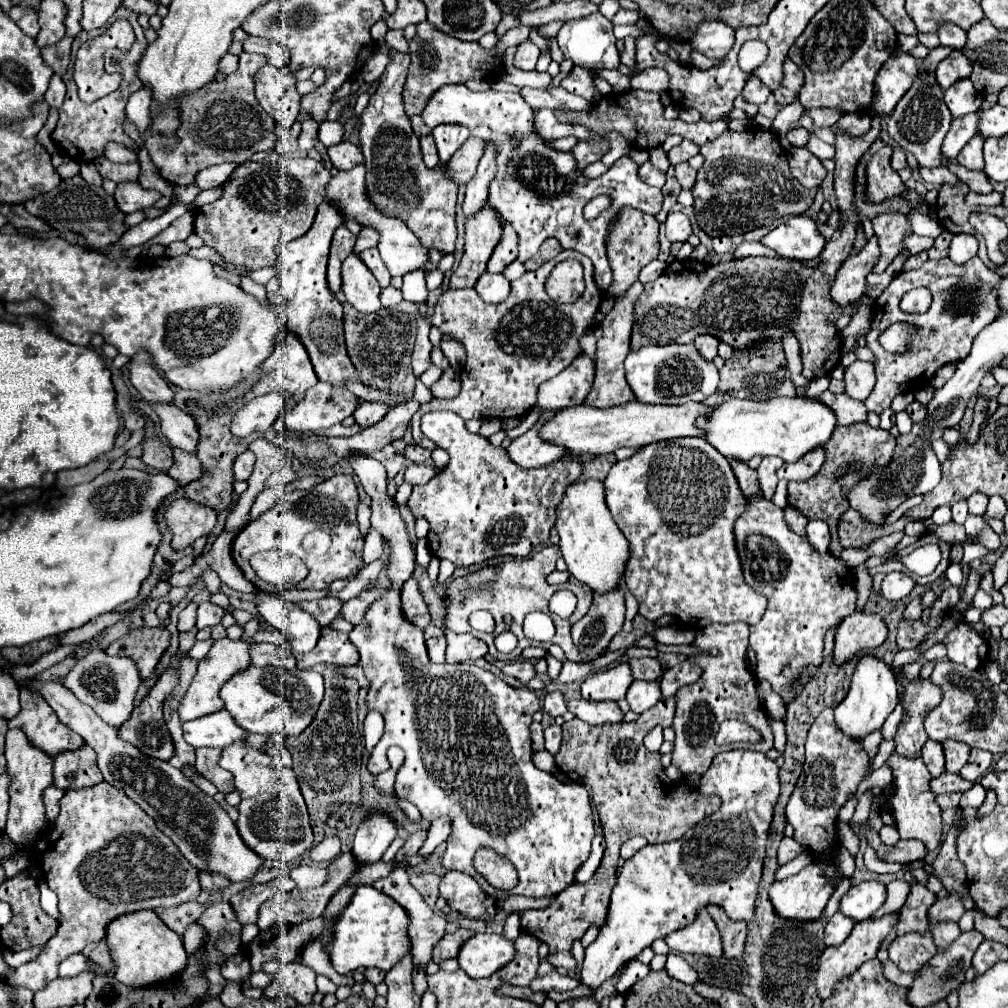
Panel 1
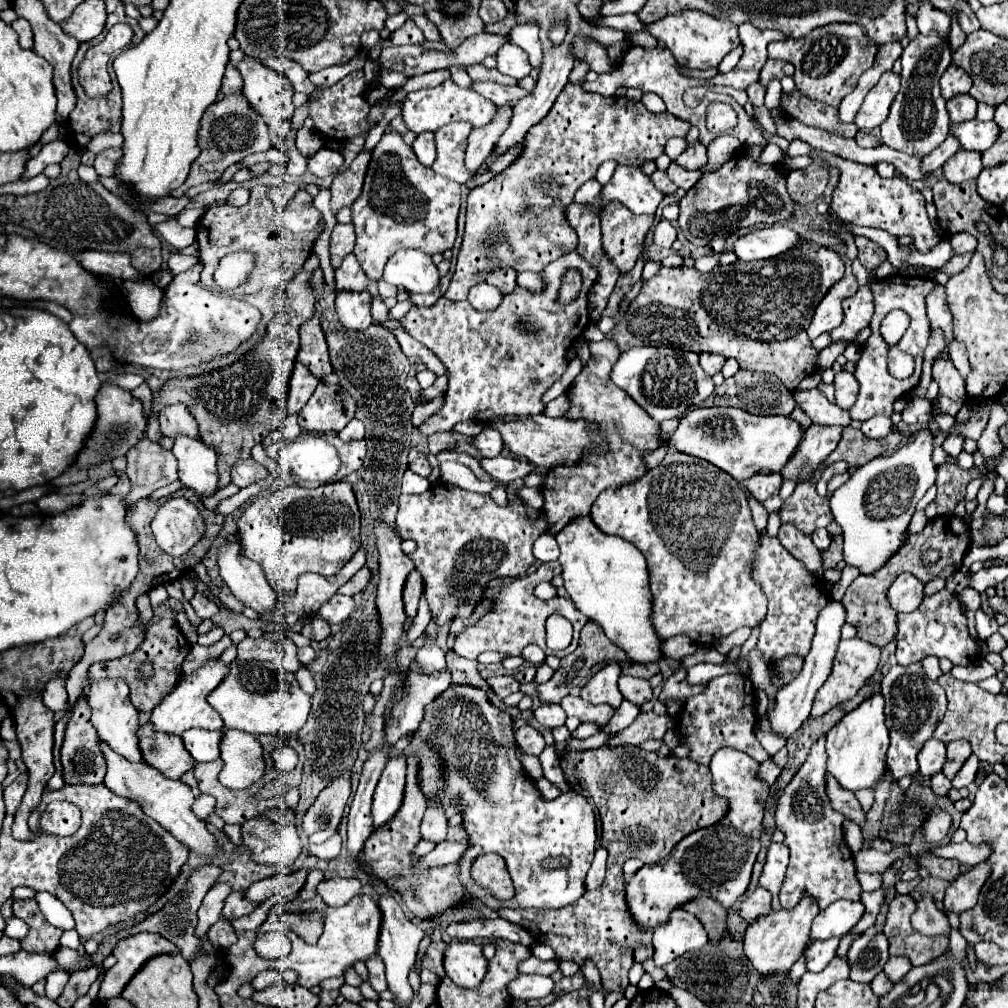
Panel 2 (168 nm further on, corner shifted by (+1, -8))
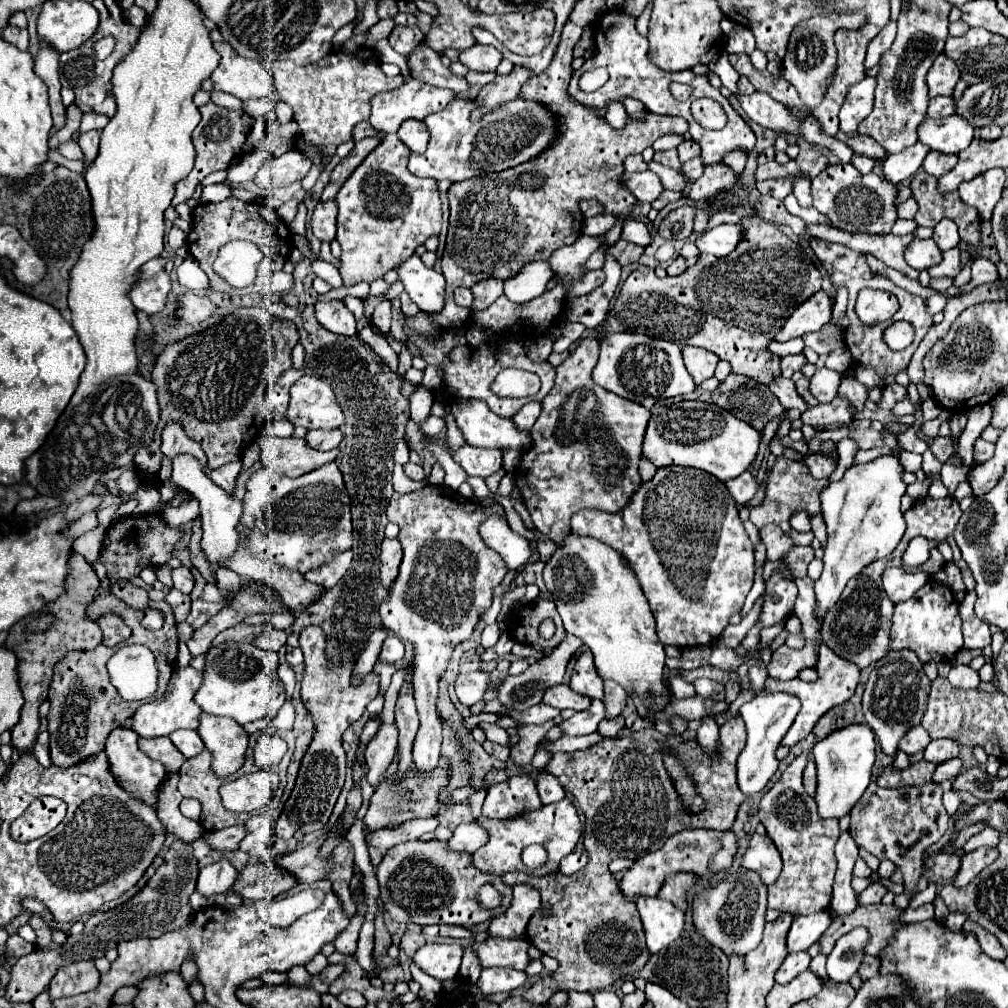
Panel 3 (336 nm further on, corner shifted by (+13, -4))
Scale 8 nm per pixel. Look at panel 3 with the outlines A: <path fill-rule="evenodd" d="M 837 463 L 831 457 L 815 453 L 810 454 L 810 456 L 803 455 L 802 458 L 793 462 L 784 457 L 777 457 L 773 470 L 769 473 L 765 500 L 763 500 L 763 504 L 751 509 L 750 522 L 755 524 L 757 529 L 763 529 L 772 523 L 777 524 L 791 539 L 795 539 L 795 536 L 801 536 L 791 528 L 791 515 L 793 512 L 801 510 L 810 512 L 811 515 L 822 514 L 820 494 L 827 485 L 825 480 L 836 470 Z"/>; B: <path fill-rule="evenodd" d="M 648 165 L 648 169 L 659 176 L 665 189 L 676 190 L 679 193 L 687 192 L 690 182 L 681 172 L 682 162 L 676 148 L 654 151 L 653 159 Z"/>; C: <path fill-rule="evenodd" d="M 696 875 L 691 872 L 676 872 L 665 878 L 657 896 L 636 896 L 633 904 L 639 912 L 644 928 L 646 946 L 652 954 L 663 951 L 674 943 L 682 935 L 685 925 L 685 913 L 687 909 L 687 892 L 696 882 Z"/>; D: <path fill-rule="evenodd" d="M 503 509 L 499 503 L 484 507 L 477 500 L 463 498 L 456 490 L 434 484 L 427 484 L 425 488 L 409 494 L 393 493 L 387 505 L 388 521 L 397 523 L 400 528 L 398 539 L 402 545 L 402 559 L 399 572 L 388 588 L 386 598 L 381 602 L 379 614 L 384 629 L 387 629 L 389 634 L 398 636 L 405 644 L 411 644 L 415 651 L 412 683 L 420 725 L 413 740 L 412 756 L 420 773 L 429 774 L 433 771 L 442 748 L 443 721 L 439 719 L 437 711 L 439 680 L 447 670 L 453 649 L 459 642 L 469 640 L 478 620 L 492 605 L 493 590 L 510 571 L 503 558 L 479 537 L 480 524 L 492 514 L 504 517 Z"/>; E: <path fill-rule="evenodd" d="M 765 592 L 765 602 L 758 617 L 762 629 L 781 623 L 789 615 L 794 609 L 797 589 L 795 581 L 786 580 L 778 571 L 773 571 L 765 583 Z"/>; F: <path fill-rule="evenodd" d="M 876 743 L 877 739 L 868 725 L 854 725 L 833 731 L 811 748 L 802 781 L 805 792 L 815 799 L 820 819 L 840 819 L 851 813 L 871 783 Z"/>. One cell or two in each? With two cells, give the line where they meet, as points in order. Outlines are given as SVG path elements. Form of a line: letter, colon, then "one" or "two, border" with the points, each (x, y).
A: two, border (796, 460), (801, 462), (814, 478), (824, 480)
B: two, border (651, 159), (663, 165), (673, 167), (680, 172)
C: two, border (657, 897), (670, 901), (683, 911)
D: one
E: one
F: two, border (812, 756), (815, 765), (814, 796)

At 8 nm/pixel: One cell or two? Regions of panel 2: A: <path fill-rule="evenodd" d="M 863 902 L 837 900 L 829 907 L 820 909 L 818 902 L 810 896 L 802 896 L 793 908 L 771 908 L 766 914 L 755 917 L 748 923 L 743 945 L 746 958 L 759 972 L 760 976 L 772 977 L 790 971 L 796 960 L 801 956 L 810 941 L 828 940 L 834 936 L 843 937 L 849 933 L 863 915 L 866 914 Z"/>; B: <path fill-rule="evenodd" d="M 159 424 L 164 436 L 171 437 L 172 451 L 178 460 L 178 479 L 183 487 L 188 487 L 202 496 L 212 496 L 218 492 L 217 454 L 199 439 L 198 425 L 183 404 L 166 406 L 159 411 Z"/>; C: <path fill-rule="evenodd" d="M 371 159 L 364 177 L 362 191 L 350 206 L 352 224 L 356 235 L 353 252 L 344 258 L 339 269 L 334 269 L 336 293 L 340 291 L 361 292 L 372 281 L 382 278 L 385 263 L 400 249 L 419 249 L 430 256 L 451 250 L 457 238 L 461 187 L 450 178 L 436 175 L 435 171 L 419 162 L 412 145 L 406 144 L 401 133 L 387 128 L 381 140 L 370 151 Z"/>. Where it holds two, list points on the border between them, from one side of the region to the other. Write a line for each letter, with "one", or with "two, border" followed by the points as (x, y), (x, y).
A: two, border (821, 910), (812, 921), (809, 935), (810, 940)
B: two, border (172, 438), (179, 432), (198, 439)
C: two, border (352, 253), (362, 270), (372, 280)

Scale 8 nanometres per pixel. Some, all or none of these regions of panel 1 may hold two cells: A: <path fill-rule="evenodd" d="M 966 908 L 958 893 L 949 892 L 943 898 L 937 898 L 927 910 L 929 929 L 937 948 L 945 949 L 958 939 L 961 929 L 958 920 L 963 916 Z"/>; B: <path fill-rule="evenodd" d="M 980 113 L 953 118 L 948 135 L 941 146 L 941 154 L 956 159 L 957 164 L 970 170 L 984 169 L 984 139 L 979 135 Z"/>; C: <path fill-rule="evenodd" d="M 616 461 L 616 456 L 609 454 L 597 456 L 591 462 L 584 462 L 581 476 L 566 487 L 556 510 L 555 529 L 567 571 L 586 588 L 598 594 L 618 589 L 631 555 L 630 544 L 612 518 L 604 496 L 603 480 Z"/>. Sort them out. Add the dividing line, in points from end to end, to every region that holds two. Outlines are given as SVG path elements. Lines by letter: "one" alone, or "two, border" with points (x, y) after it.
A: two, border (930, 922), (933, 920), (950, 920), (957, 923)
B: two, border (978, 135), (974, 135), (961, 148), (955, 158)
C: two, border (602, 481), (588, 478), (575, 483)

